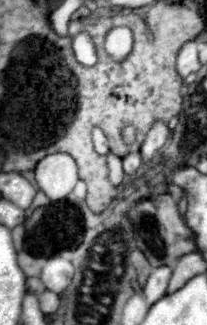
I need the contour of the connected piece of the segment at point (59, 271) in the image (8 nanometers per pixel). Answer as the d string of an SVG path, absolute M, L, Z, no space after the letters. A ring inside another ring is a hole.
M62 256L48 258L48 262L40 274L40 280L44 282L44 286L56 294L66 290L68 284L72 282L72 278L74 278L74 266L70 260L66 260Z

